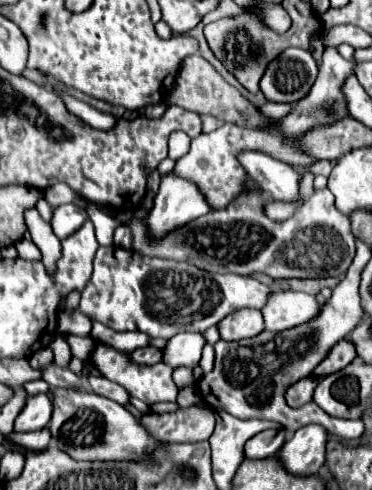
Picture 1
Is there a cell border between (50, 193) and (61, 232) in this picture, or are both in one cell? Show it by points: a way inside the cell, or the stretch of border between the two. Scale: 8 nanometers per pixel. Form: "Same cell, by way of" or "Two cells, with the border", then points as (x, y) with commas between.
Two cells, with the border (54, 209), (61, 207), (63, 204), (68, 203), (73, 203), (77, 206), (80, 206), (81, 208), (86, 209)

